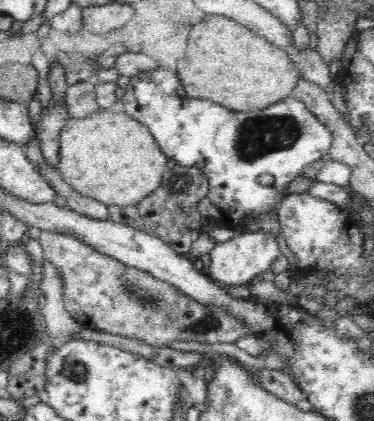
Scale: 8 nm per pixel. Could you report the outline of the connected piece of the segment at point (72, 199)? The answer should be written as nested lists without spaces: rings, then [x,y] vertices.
[[[46,163],[41,164],[37,168],[40,171],[40,175],[67,201],[67,207],[75,210],[78,214],[86,215],[88,218],[101,221],[110,219],[110,212],[105,204],[75,193],[75,190],[69,186],[69,183],[62,181],[63,177],[60,177],[59,172],[55,168],[47,167]]]

